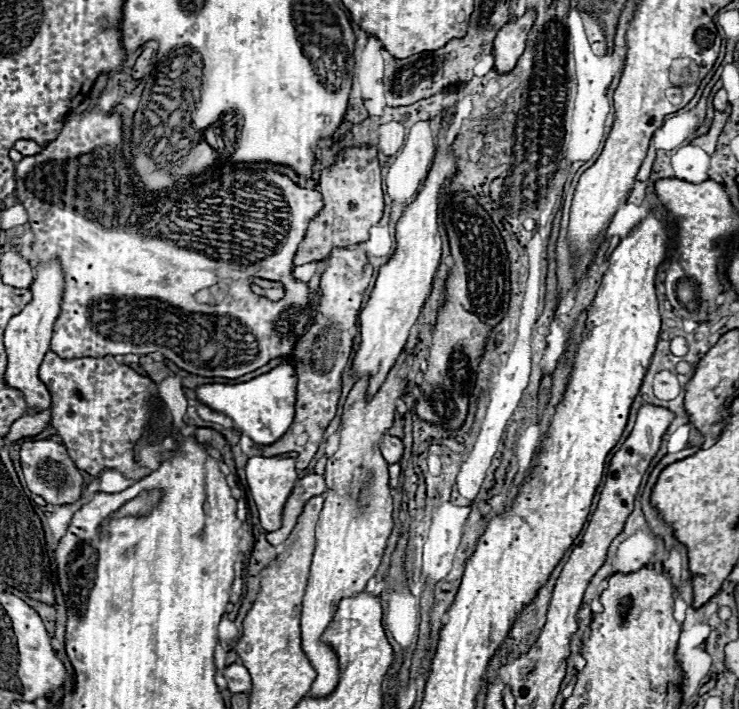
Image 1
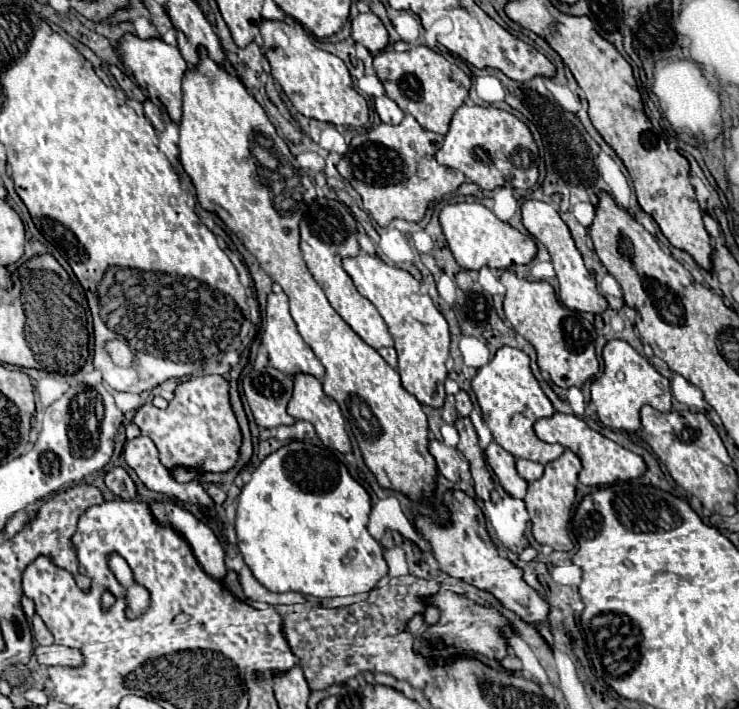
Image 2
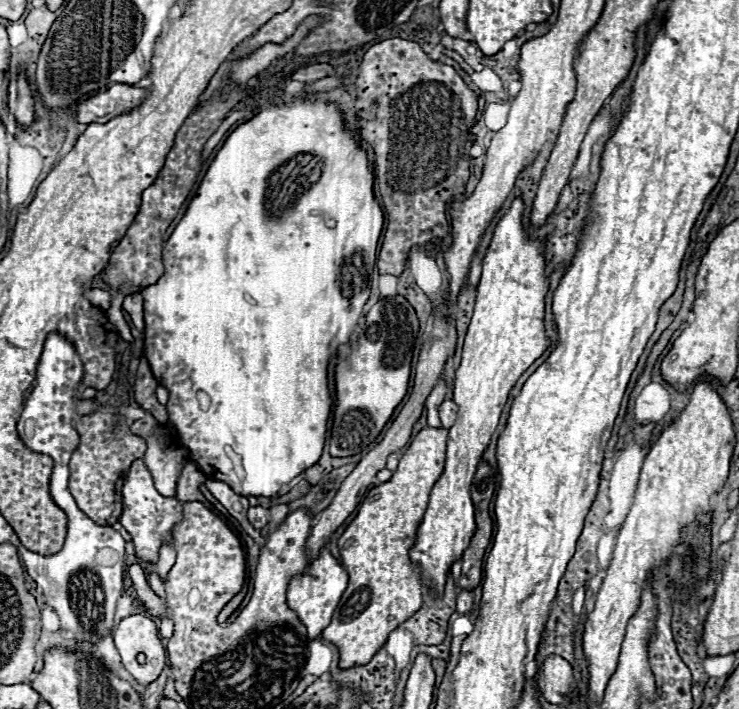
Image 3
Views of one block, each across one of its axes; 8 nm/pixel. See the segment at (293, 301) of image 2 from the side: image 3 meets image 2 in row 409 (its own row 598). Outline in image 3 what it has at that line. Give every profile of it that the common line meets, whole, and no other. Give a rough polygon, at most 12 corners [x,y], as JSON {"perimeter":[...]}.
{"perimeter":[[422,428],[338,538],[348,588],[320,636],[370,662],[422,606],[408,550],[444,470]]}

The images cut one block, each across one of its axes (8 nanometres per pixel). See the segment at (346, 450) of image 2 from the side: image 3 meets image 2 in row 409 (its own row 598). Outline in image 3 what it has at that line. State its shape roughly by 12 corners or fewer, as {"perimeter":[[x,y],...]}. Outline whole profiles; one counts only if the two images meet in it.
{"perimeter":[[322,548],[288,588],[288,606],[316,638],[348,574]]}

